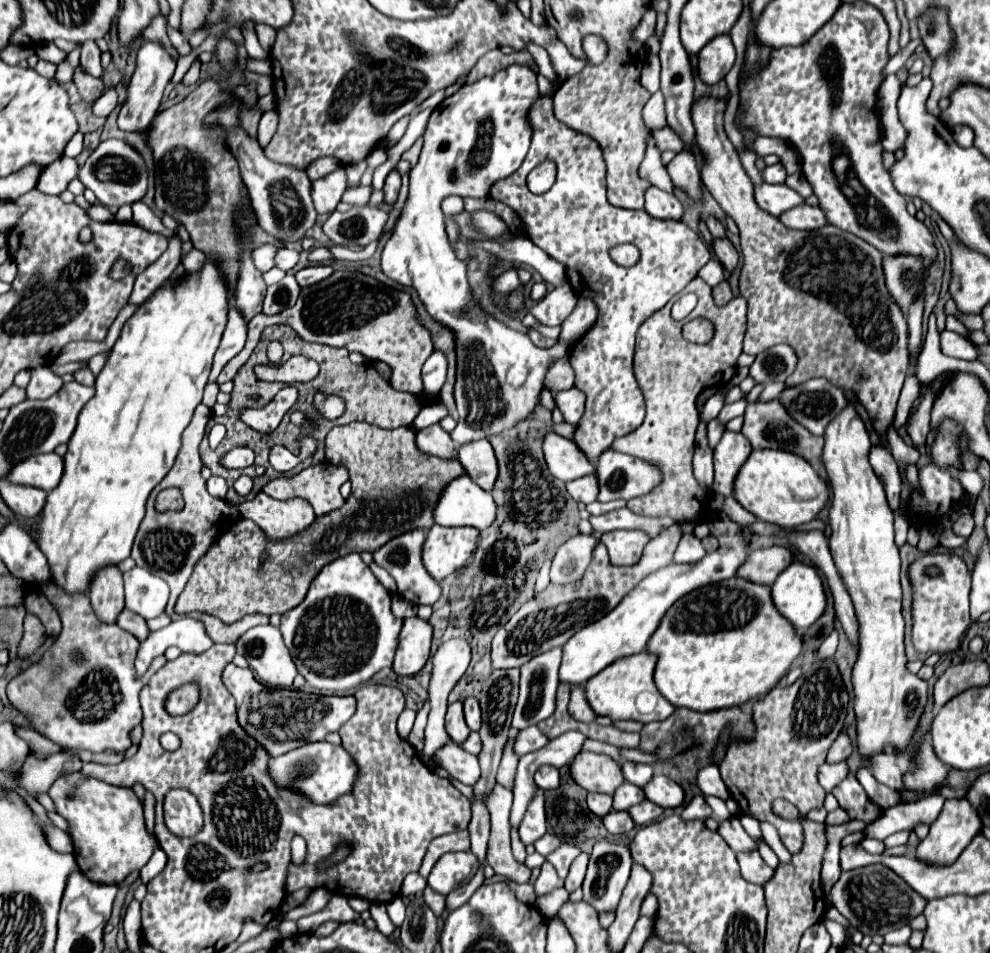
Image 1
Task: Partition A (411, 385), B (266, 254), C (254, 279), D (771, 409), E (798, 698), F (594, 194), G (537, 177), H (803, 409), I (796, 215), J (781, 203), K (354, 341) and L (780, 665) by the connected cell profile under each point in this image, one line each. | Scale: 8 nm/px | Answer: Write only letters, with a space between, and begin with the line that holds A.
A K
B
C
D
E
F
G
H
I
J
L

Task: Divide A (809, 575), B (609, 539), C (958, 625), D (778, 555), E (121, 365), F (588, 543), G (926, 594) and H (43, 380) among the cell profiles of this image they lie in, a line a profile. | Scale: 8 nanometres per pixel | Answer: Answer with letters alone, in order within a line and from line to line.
A
B
C G
D
E
F
H

